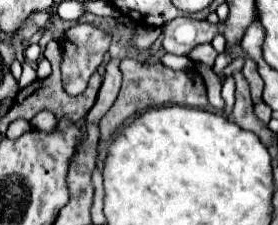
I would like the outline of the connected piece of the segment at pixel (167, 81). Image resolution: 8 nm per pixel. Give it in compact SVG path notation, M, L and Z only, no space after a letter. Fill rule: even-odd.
M125 57L121 61L121 73L123 73L123 85L119 91L119 97L115 99L113 107L107 111L107 115L99 121L101 127L101 139L109 139L113 131L131 115L141 113L149 107L159 107L159 105L187 105L187 107L205 107L207 105L207 95L205 95L205 83L201 75L191 69L187 71L173 71L165 67L163 63L141 63L137 59ZM197 81L197 83L195 83ZM197 85L197 87L195 87Z

